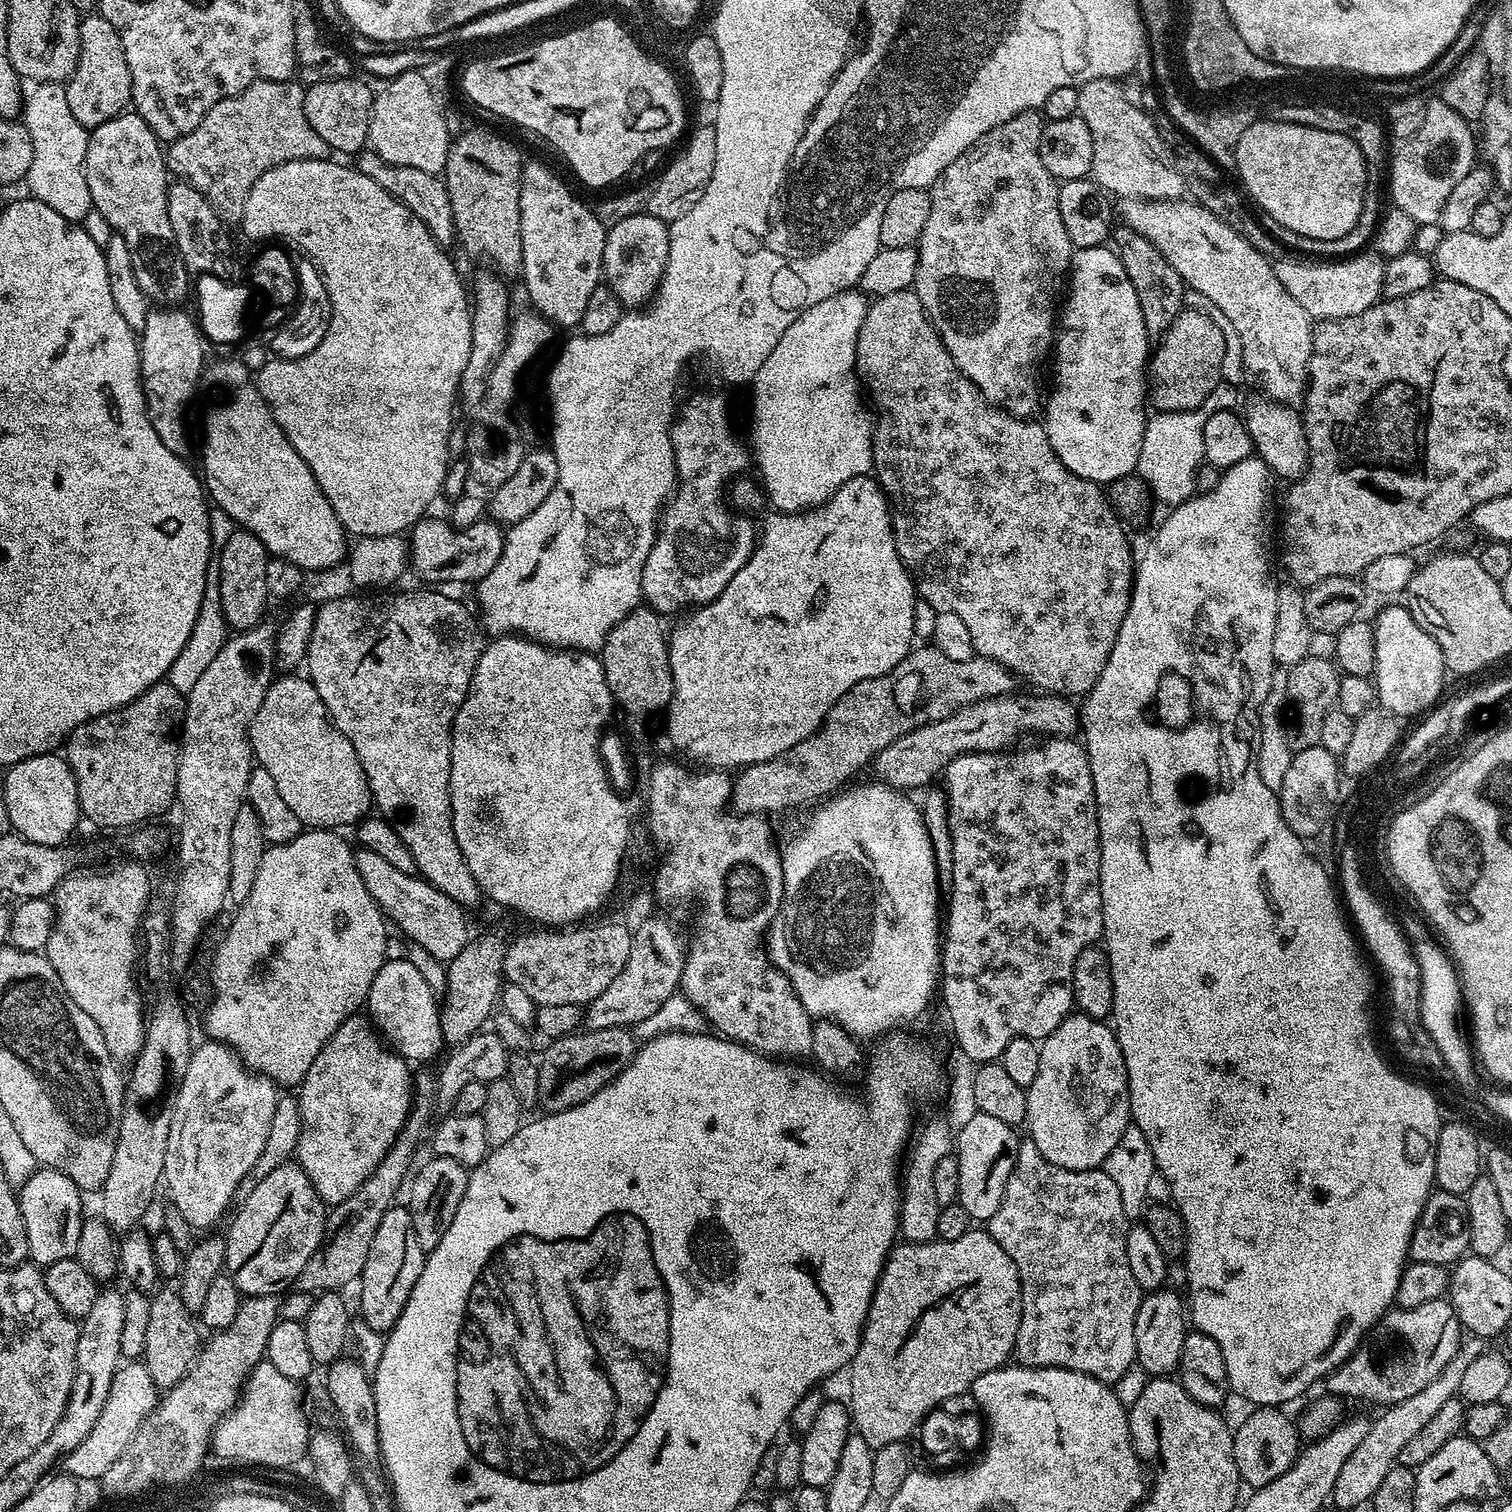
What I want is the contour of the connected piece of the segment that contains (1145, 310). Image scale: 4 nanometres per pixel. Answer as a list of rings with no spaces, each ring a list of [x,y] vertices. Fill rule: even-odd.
[[[1115,227],[1112,232],[1112,242],[1126,270],[1127,278],[1133,283],[1134,292],[1138,297],[1138,306],[1142,311],[1142,320],[1146,325],[1148,341],[1152,344],[1159,343],[1165,331],[1173,324],[1174,318],[1183,311],[1186,285],[1174,270],[1174,266],[1162,257],[1161,251],[1132,228]]]

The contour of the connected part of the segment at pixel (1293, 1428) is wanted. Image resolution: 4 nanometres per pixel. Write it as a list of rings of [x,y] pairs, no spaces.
[[[1256,1406],[1251,1409],[1252,1413],[1241,1422],[1235,1425],[1232,1434],[1232,1445],[1234,1446],[1234,1462],[1238,1466],[1238,1474],[1249,1489],[1255,1490],[1274,1482],[1274,1478],[1282,1478],[1286,1470],[1290,1470],[1292,1463],[1302,1451],[1302,1437],[1298,1431],[1298,1424],[1295,1419],[1287,1416],[1287,1411],[1276,1406]]]

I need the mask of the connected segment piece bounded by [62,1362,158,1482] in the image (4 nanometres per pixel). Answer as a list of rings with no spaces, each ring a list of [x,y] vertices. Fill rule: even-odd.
[[[128,1362],[116,1369],[110,1392],[106,1398],[106,1406],[102,1406],[102,1414],[98,1414],[98,1422],[94,1422],[94,1430],[70,1450],[70,1454],[62,1461],[62,1468],[67,1475],[77,1481],[99,1481],[106,1474],[106,1470],[135,1439],[135,1432],[140,1423],[154,1410],[158,1401],[158,1389],[143,1363]]]

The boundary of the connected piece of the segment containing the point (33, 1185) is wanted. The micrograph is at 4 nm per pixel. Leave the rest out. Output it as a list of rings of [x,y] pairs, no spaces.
[[[43,1166],[35,1169],[28,1176],[24,1185],[19,1185],[18,1199],[22,1210],[22,1226],[26,1226],[26,1242],[31,1263],[37,1266],[47,1266],[67,1260],[70,1250],[78,1246],[78,1234],[82,1232],[82,1222],[86,1218],[82,1193],[66,1174],[53,1168]]]

